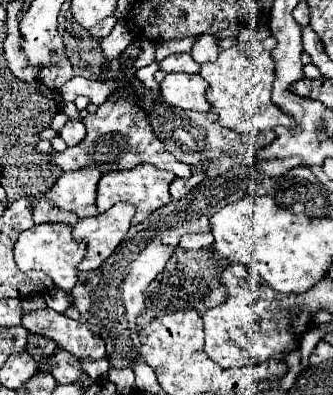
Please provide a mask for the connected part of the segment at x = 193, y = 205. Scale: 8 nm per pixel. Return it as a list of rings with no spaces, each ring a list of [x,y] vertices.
[[[295,156],[283,160],[261,160],[249,166],[237,164],[231,170],[223,172],[223,176],[203,180],[181,202],[169,202],[167,206],[145,218],[141,224],[131,226],[123,242],[101,268],[93,272],[79,272],[79,280],[71,290],[73,302],[79,308],[83,322],[87,322],[91,330],[99,332],[99,336],[105,340],[111,366],[127,368],[139,358],[139,336],[135,328],[135,318],[145,308],[145,288],[165,268],[167,260],[179,246],[179,238],[187,232],[211,232],[209,218],[217,210],[239,200],[255,186],[255,182],[261,182],[263,178],[279,178],[287,170],[297,166],[303,166],[303,160]]]

